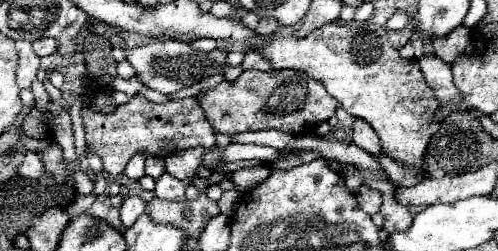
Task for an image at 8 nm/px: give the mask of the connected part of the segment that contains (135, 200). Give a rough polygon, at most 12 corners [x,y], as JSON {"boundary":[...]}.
{"boundary":[[129,196],[119,208],[121,224],[129,228],[145,212],[139,196]]}

